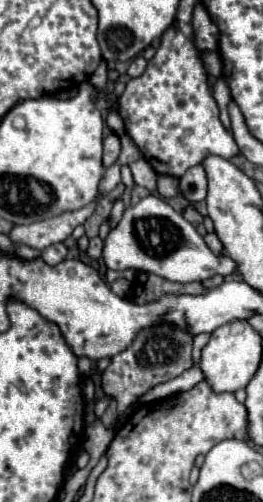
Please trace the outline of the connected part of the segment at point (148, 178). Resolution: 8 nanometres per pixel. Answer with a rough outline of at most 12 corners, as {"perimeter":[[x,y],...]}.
{"perimeter":[[144,158],[132,162],[134,182],[156,190],[156,172]]}

